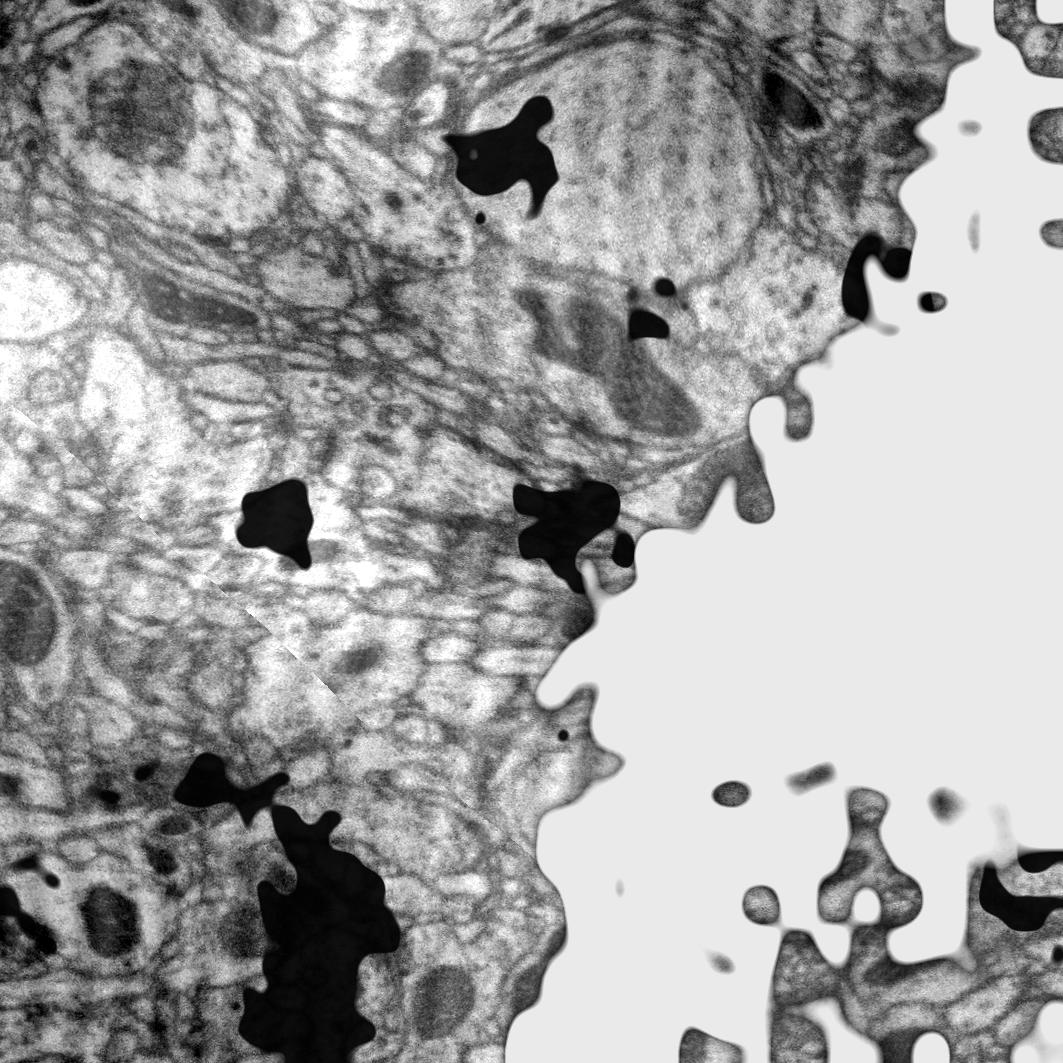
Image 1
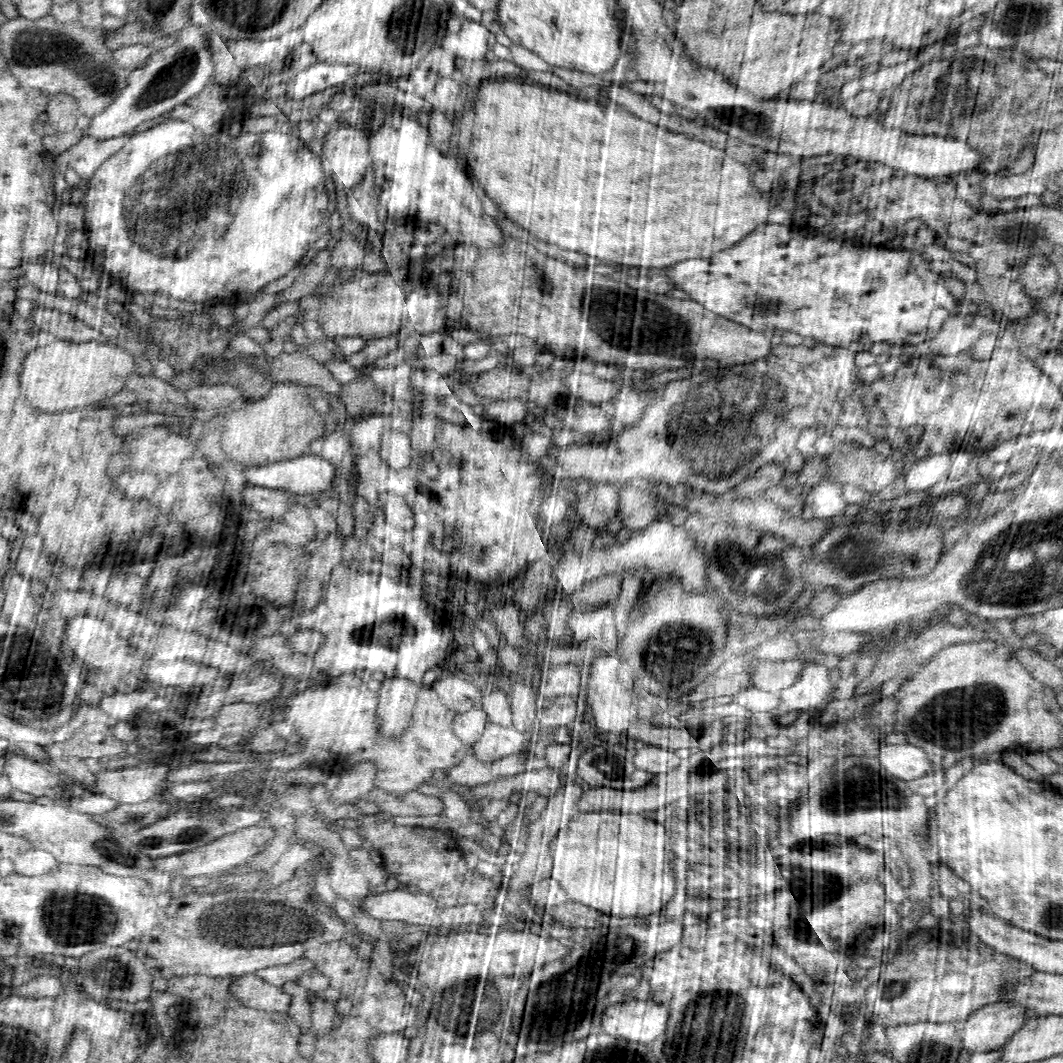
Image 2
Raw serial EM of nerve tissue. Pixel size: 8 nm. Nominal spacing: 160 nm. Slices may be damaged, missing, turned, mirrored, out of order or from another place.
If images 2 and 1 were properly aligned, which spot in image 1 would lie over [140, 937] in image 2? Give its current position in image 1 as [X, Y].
[173, 951]

